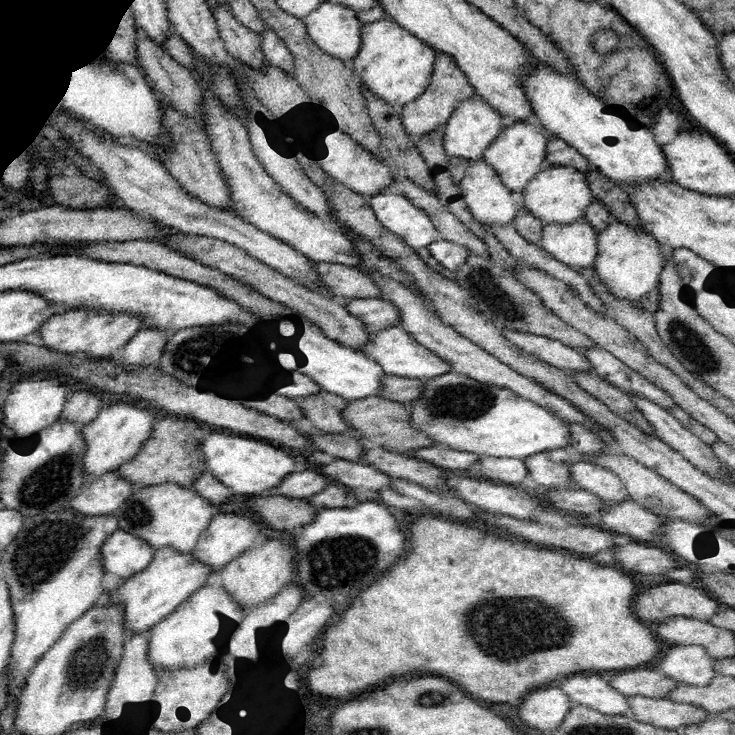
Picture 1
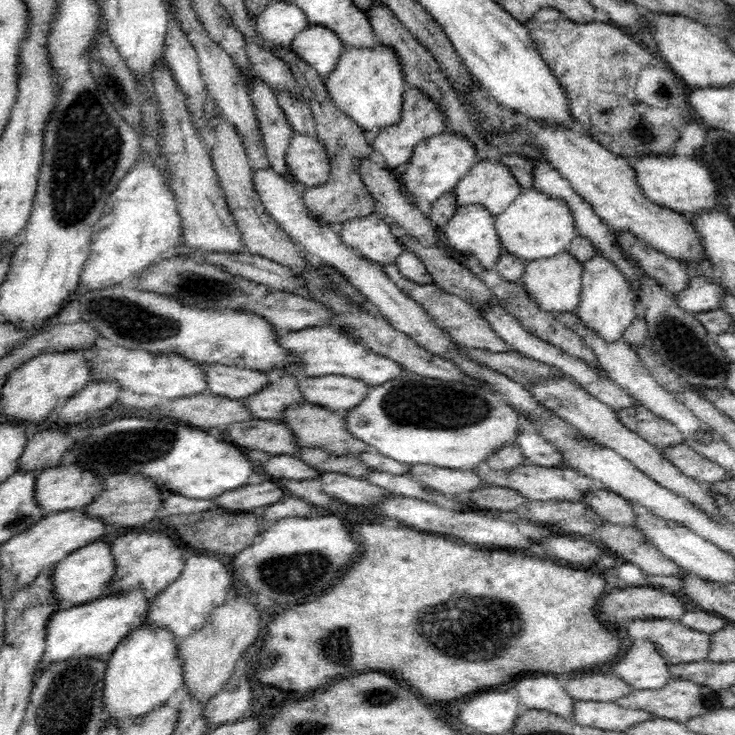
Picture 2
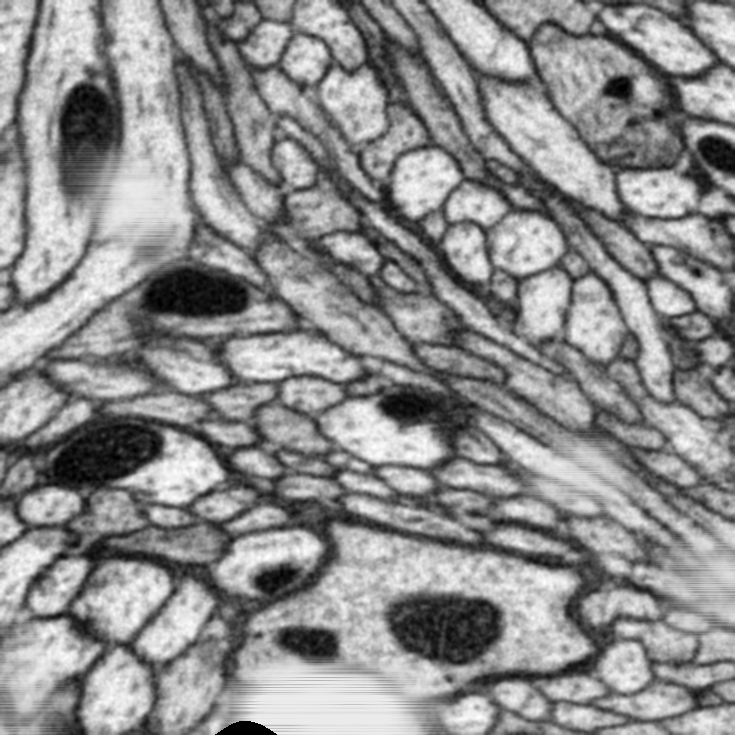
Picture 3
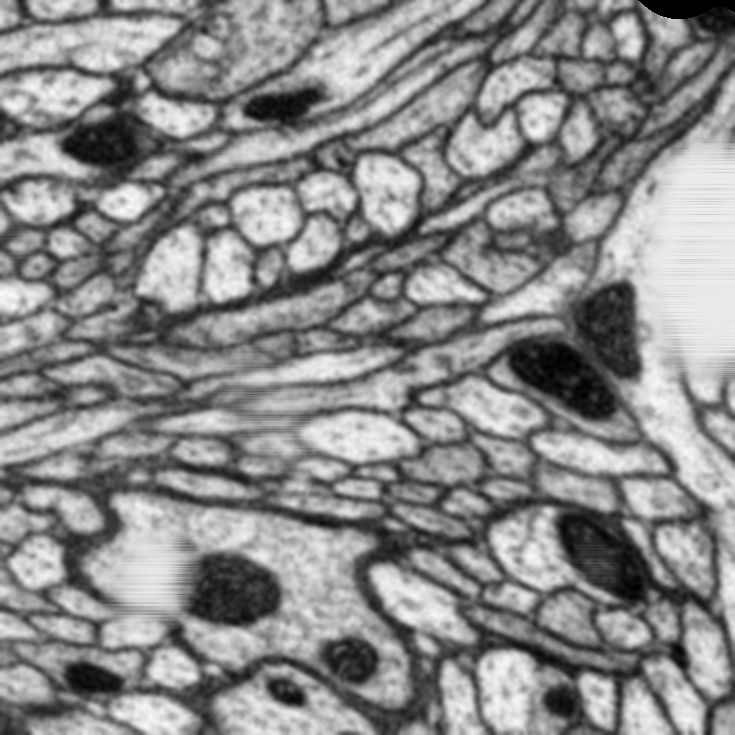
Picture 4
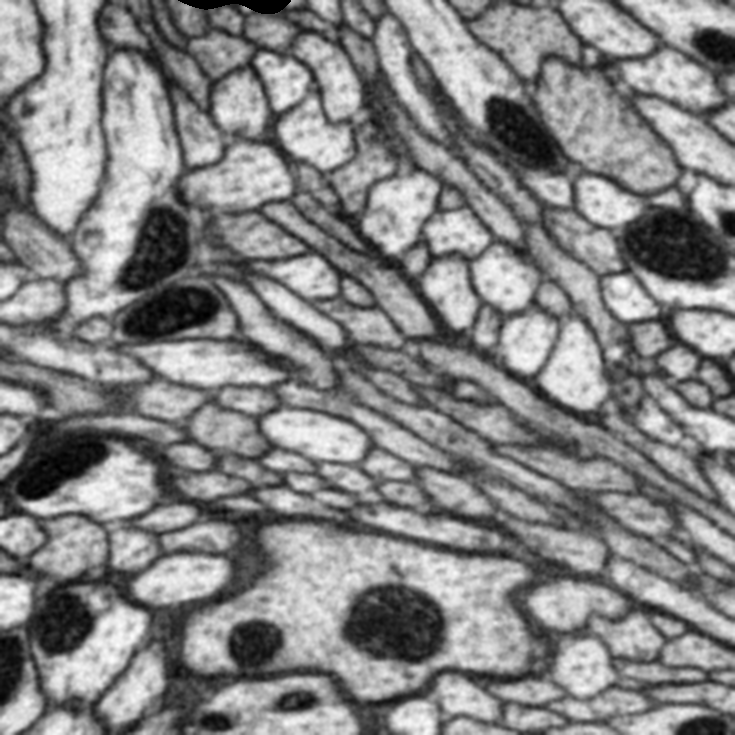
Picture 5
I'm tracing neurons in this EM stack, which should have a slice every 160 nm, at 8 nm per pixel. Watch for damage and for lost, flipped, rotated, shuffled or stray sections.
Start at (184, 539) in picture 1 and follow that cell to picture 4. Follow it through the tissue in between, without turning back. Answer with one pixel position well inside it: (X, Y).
(532, 703)

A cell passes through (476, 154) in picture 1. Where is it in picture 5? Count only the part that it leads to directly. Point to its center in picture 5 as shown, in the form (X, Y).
(396, 210)

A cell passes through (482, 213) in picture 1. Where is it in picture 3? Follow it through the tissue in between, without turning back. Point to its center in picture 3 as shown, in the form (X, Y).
(465, 247)

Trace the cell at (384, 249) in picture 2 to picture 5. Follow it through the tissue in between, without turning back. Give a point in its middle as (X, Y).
(312, 276)

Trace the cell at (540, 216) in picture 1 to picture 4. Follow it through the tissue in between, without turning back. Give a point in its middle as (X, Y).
(269, 214)

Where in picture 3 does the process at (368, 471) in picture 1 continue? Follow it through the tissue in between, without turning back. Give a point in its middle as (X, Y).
(252, 461)

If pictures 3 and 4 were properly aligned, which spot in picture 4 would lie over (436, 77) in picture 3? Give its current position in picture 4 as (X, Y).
(406, 72)

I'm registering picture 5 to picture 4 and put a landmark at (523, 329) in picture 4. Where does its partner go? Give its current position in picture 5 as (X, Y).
(235, 276)

